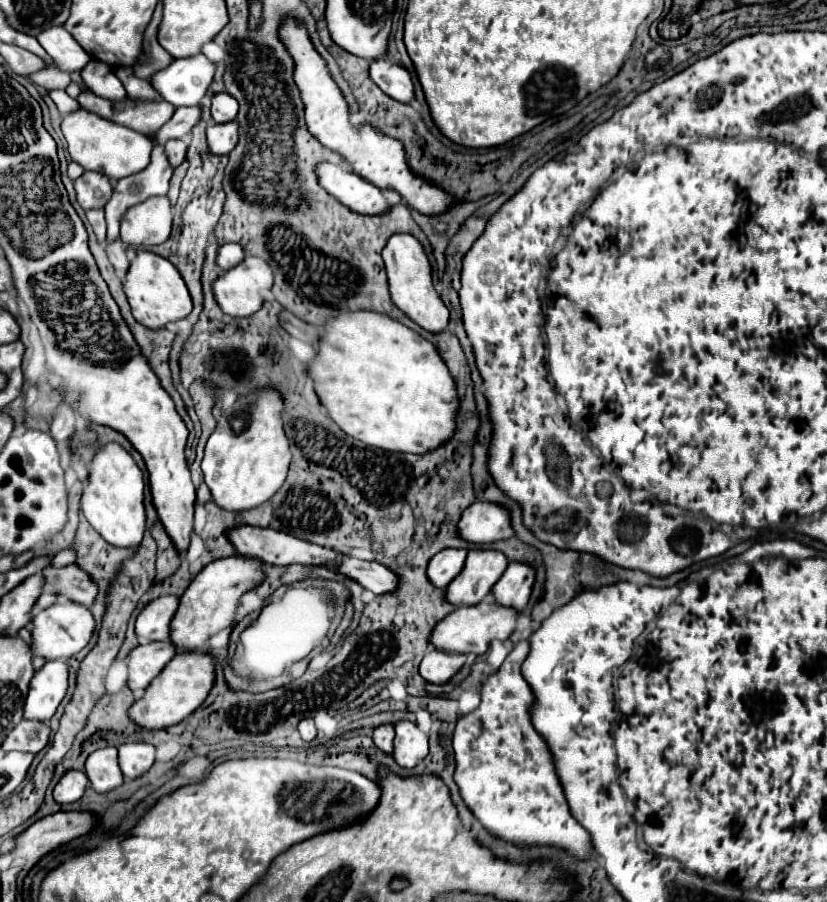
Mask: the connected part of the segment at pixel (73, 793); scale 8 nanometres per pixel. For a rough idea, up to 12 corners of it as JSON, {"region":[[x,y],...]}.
{"region":[[69,770],[53,788],[59,804],[77,802],[89,780]]}

